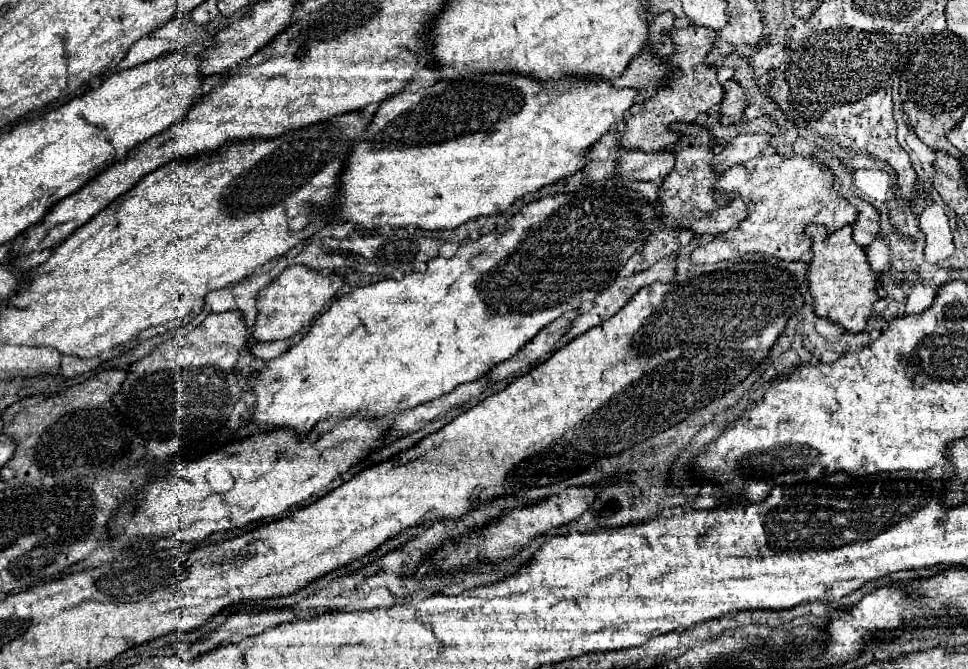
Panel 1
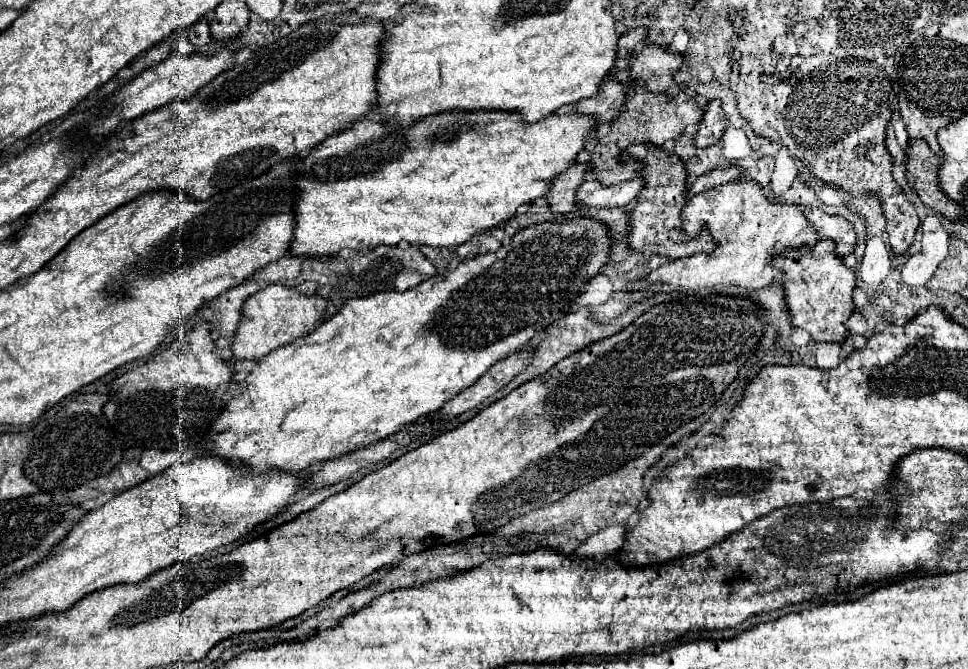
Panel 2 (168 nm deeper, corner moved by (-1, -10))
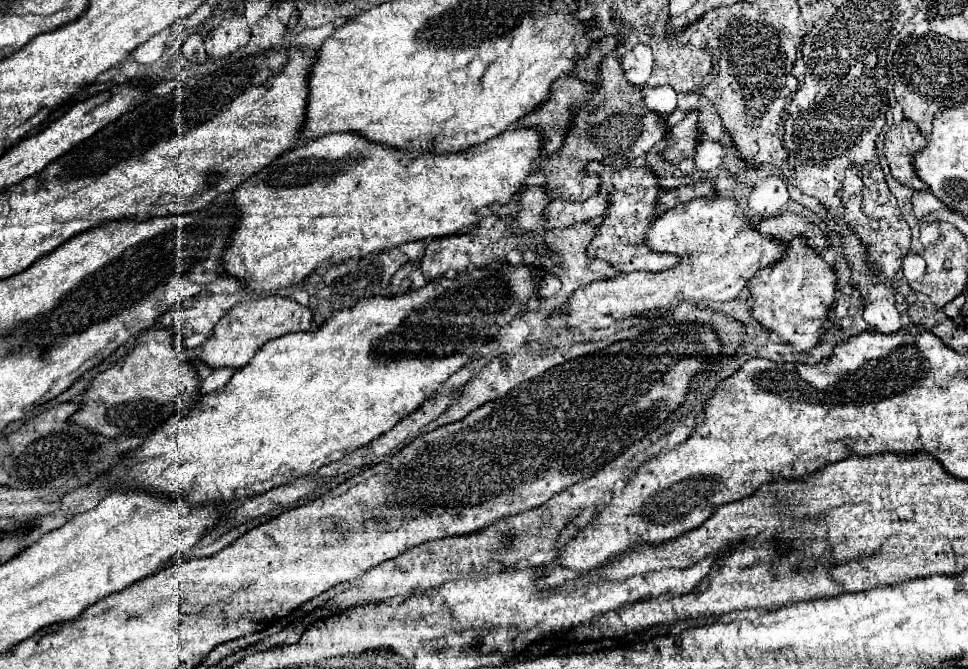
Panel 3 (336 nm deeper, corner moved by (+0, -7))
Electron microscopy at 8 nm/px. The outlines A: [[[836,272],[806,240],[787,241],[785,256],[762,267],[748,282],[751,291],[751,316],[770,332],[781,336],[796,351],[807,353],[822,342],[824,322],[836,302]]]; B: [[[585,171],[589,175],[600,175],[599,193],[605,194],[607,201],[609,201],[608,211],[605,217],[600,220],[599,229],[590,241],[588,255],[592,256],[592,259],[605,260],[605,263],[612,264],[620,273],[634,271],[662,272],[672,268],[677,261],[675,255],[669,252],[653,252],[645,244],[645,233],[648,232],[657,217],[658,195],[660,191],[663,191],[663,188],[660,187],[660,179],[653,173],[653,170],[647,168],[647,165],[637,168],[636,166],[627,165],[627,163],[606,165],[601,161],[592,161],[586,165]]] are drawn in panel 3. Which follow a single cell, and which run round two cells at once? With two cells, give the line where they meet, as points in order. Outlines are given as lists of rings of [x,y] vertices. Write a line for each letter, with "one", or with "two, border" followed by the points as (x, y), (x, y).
A: one
B: one

